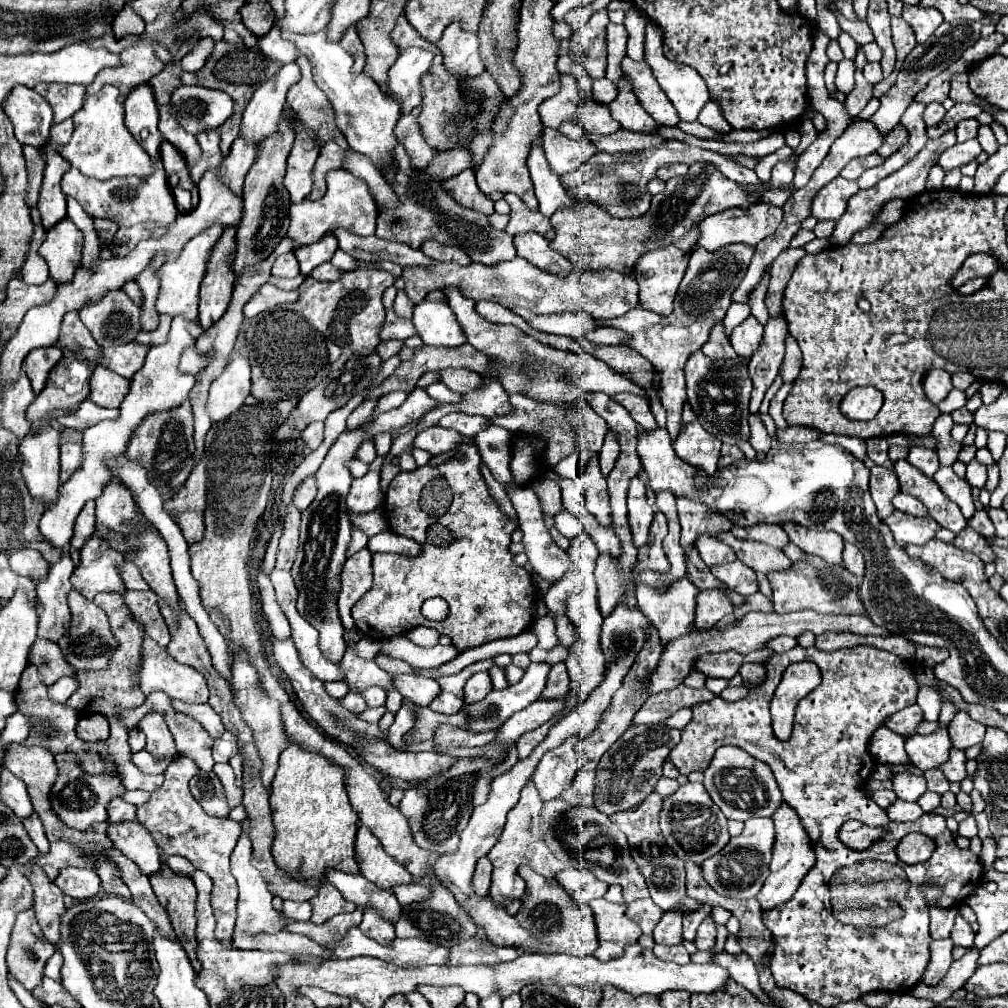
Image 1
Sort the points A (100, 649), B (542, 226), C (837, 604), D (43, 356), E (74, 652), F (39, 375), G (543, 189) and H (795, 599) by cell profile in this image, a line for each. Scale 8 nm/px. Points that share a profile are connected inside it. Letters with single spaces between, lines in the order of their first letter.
A E
B
C H
D F
G

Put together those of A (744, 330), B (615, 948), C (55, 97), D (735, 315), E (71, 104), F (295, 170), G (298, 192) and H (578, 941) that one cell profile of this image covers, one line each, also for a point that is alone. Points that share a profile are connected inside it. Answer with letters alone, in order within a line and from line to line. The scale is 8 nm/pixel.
A
B
C E
D
F G
H

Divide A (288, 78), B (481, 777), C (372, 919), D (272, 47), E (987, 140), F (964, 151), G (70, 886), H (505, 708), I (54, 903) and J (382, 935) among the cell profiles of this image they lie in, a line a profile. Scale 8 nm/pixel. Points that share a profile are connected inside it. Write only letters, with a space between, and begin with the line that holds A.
A
B
C J
D
E
F
G
H
I

